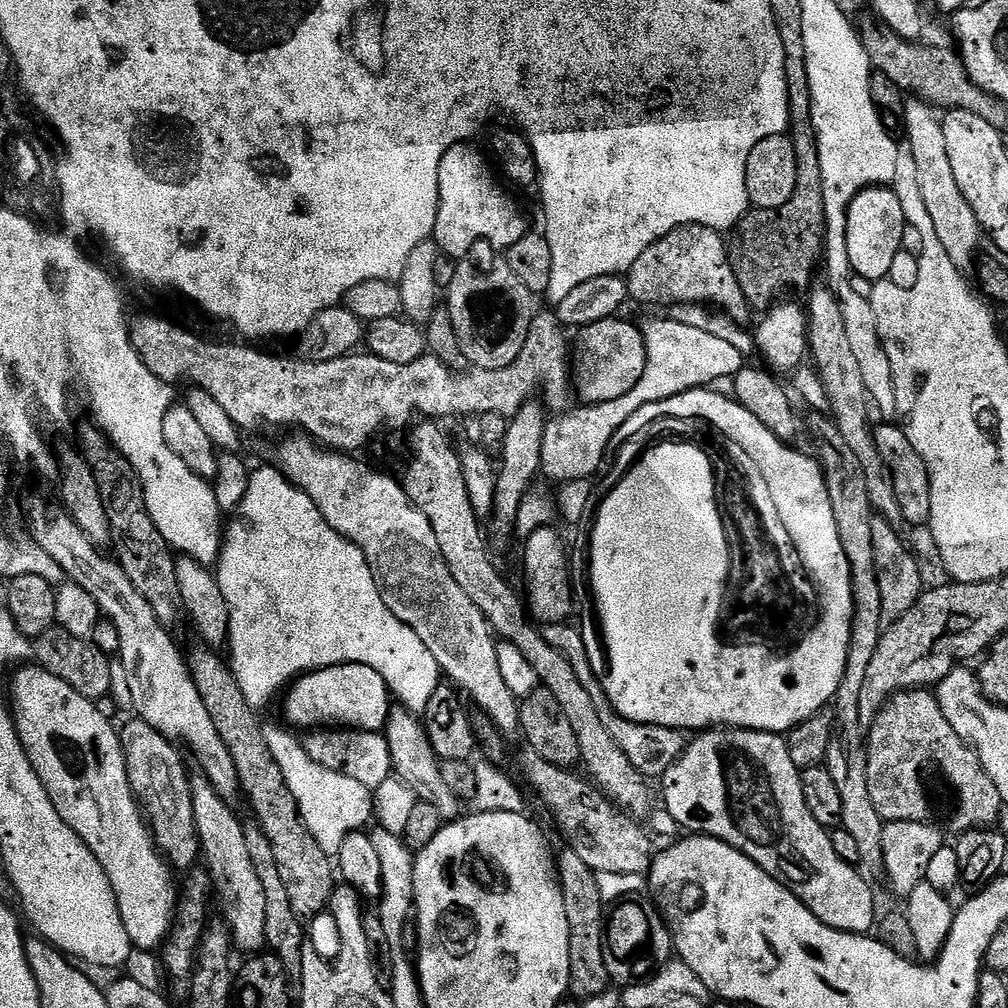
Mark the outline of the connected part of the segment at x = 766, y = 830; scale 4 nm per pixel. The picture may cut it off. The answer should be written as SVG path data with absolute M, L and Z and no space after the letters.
M713 726L687 741L682 755L666 769L662 777L664 783L664 804L668 807L668 812L681 824L687 831L692 834L702 836L713 836L715 840L721 840L738 849L746 858L750 858L759 868L766 870L784 888L788 888L806 905L826 926L830 926L839 932L855 932L857 934L868 934L877 927L878 913L876 914L876 900L872 897L872 888L856 873L857 869L851 864L842 862L838 858L837 852L832 845L832 837L829 829L823 828L818 822L814 822L814 814L806 810L806 798L802 798L802 782L800 781L801 769L794 766L790 759L790 750L788 749L787 739L783 735L774 732L754 732L746 728L725 728L723 726Z

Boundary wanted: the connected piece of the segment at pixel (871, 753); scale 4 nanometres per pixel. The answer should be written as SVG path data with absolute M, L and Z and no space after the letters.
M928 690L898 692L889 699L867 729L868 746L868 781L870 782L870 799L874 801L874 810L885 822L925 822L928 816L928 788L924 785L924 768L937 768L948 779L950 787L956 791L956 829L957 833L971 832L973 828L987 828L999 821L1002 801L998 786L984 773L976 749L967 744L946 720L935 695Z

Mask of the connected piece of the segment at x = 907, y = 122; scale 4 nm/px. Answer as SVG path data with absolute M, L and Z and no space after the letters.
M915 98L909 99L904 105L903 135L910 146L910 154L914 154L914 166L918 170L918 187L922 189L922 199L926 202L926 214L930 214L934 222L934 234L938 234L942 250L950 254L950 262L954 262L956 268L968 270L976 251L980 248L982 229L966 198L962 198L958 182L954 182L954 169L950 167L950 158L946 154L941 117L930 105Z

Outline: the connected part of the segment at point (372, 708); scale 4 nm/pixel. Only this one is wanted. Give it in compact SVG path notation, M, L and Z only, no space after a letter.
M335 664L317 672L305 672L287 689L283 700L287 723L297 724L292 726L303 730L354 728L357 732L383 733L390 707L388 684L382 674L361 664Z

